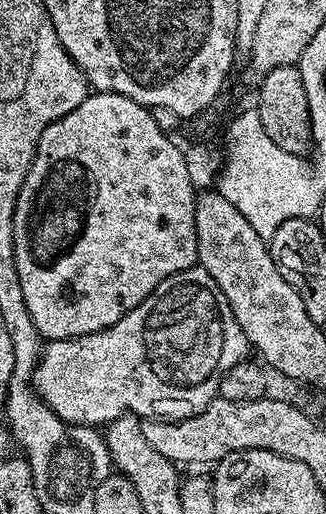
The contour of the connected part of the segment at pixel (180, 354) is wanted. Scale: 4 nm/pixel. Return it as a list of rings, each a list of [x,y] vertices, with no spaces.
[[[196,266],[186,268],[169,278],[165,278],[165,282],[158,284],[153,290],[153,294],[149,294],[149,298],[145,298],[145,302],[141,302],[133,310],[129,310],[129,314],[125,314],[125,318],[121,318],[121,322],[113,322],[113,326],[109,326],[105,330],[78,336],[72,340],[50,341],[44,347],[43,354],[39,358],[39,365],[35,367],[33,387],[41,399],[62,420],[70,424],[106,426],[112,424],[118,416],[126,416],[128,414],[134,414],[144,421],[161,420],[164,422],[178,422],[180,420],[188,420],[204,412],[212,400],[219,396],[219,383],[221,382],[221,378],[226,372],[233,370],[233,366],[237,366],[242,360],[248,359],[248,356],[249,345],[247,343],[247,336],[241,330],[241,326],[233,314],[231,303],[227,301],[225,294],[221,294],[221,286],[217,286],[217,282],[213,282],[210,274],[205,269]]]

